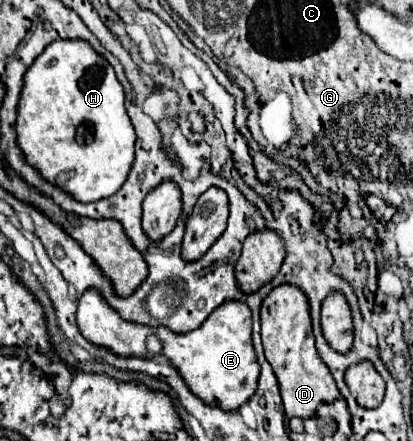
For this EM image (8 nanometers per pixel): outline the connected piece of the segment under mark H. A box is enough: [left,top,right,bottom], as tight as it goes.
[16,40,134,202]

